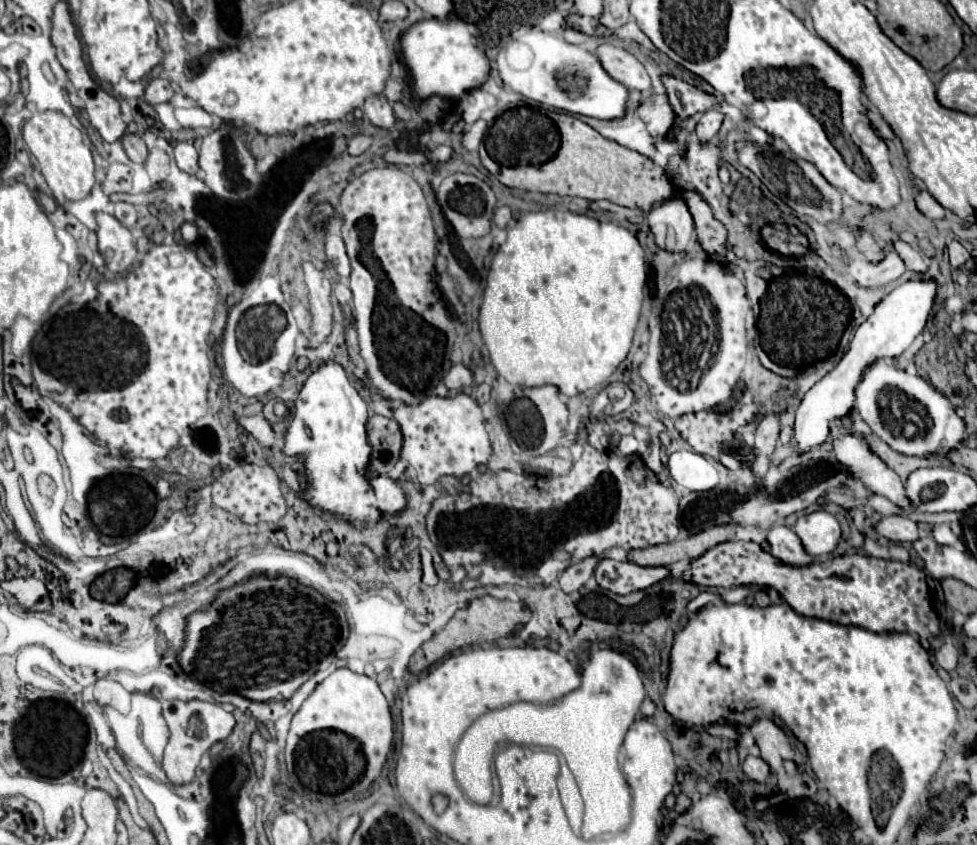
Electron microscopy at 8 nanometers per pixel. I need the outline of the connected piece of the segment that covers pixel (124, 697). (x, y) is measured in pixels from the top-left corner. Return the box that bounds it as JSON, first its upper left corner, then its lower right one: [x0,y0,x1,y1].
[94,679,128,713]

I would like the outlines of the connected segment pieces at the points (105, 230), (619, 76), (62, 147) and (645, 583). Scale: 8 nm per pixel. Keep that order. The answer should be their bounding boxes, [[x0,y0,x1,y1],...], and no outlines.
[[98,213,136,273],[598,45,652,91],[24,111,94,207],[596,559,668,595]]

